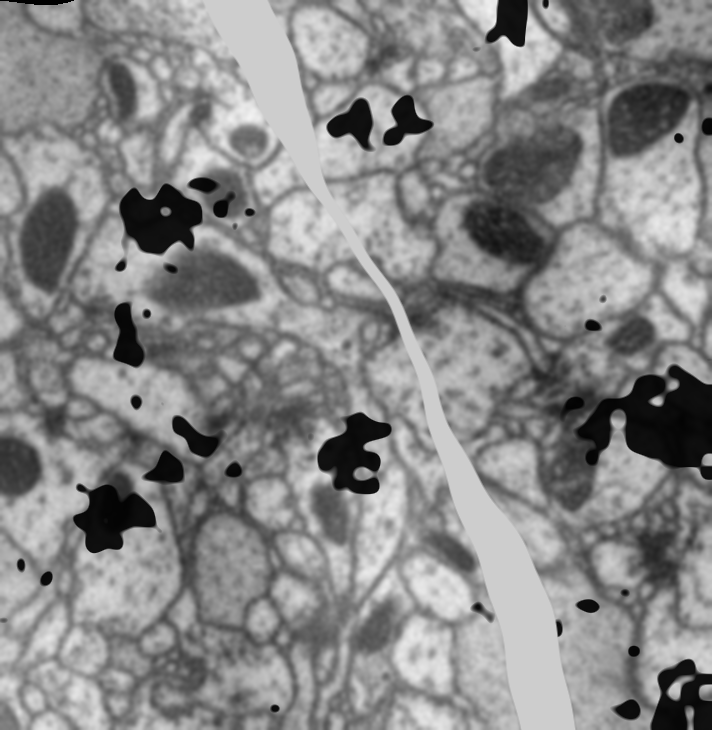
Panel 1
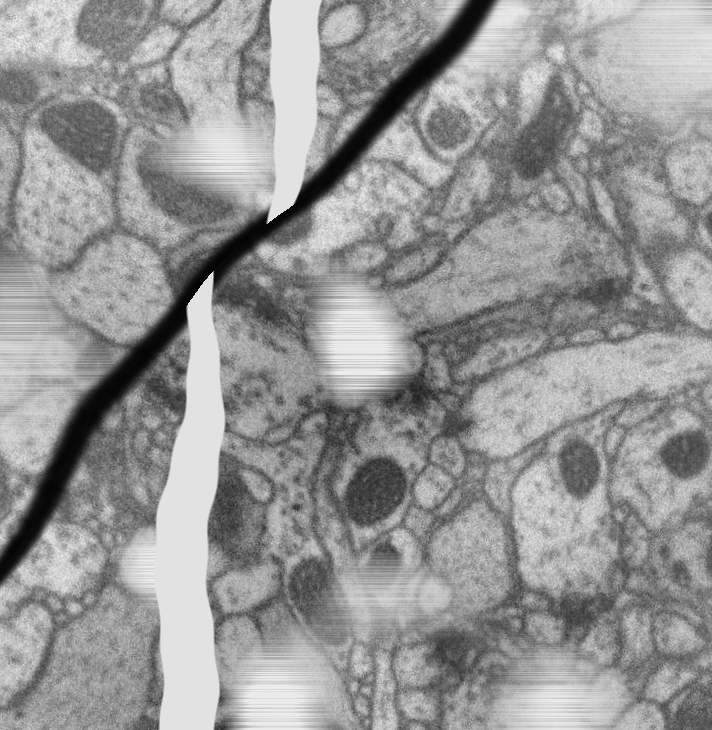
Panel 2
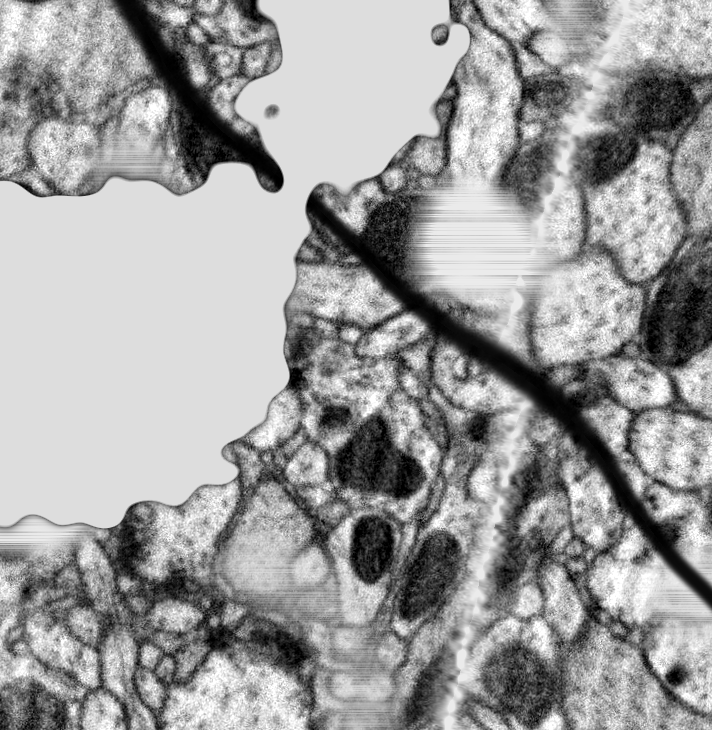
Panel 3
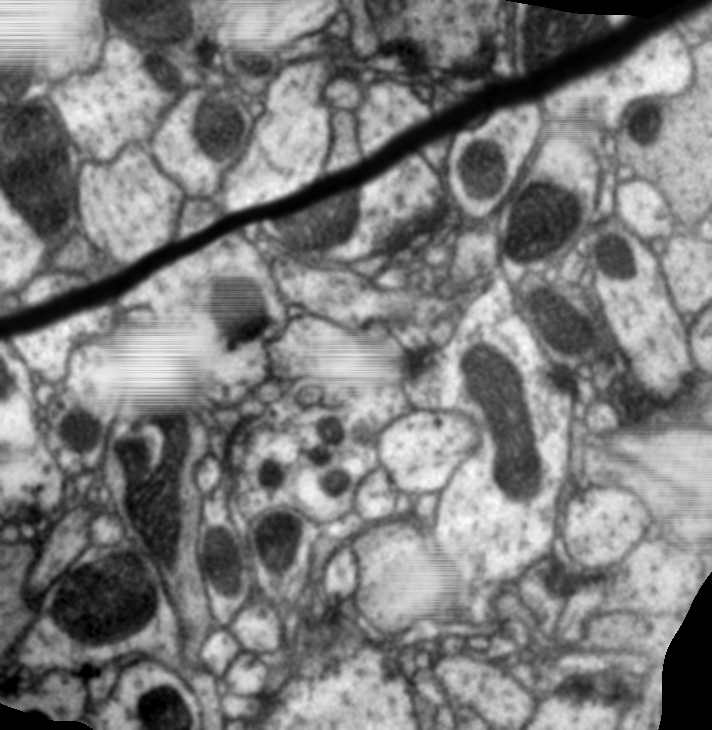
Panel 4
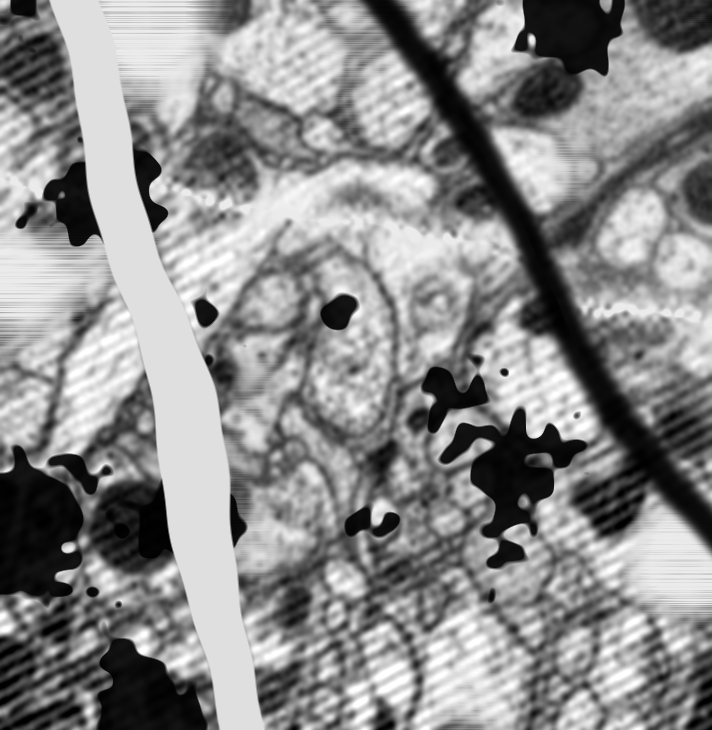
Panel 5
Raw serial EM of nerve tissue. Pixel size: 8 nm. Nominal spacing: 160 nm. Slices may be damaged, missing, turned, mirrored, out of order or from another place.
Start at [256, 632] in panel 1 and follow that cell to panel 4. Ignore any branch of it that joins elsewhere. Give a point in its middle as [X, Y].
[339, 580]

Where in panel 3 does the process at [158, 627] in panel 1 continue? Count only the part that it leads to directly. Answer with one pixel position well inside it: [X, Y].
[176, 615]

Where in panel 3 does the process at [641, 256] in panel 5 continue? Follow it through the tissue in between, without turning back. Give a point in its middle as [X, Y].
[68, 152]

